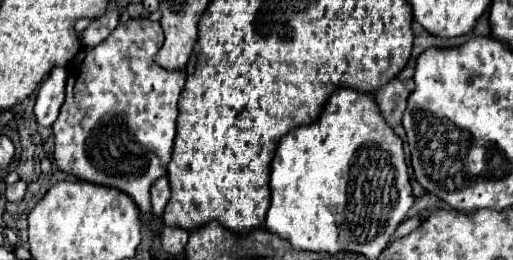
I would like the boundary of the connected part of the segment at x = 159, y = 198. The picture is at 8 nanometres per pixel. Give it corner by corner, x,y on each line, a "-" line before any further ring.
158,178
158,182
154,182
152,186
152,212
154,216
162,216
164,212
164,206
168,204
168,198
170,198
170,184
168,184
168,178

